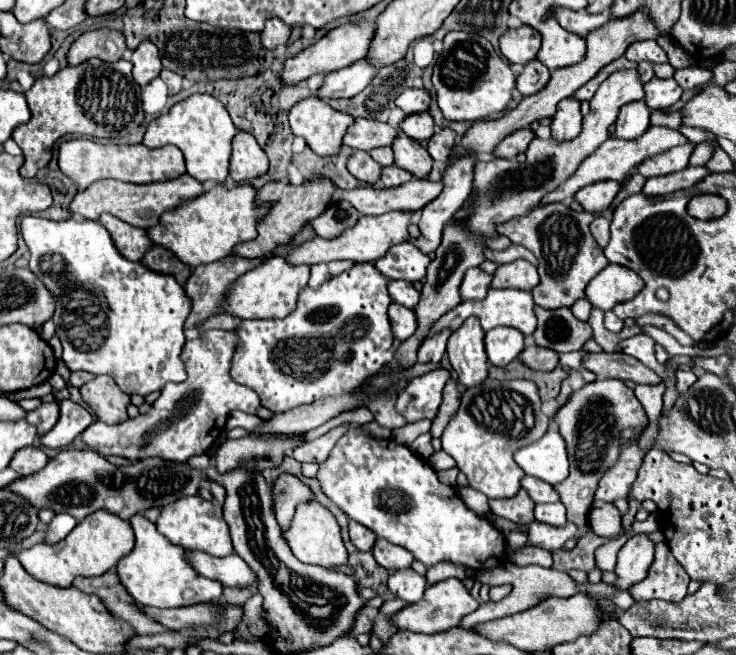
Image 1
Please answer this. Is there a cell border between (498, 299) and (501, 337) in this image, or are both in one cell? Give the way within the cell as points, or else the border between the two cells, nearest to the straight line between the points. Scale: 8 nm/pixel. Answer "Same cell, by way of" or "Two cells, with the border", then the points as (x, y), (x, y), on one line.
Two cells, with the border (485, 331), (497, 327), (512, 327), (513, 329), (519, 330), (527, 339)

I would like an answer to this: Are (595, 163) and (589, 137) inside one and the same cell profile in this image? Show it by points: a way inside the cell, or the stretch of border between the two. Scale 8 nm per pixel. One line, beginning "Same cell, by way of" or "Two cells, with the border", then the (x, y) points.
Two cells, with the border (543, 201), (550, 192), (556, 190), (562, 182), (567, 181), (572, 174), (575, 174), (580, 164), (590, 154), (595, 153), (612, 136)

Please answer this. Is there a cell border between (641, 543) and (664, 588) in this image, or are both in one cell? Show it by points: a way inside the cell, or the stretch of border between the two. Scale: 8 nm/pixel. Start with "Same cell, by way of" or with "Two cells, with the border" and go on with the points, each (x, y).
Two cells, with the border (646, 578), (647, 571), (650, 569), (650, 566), (654, 561), (655, 552)

